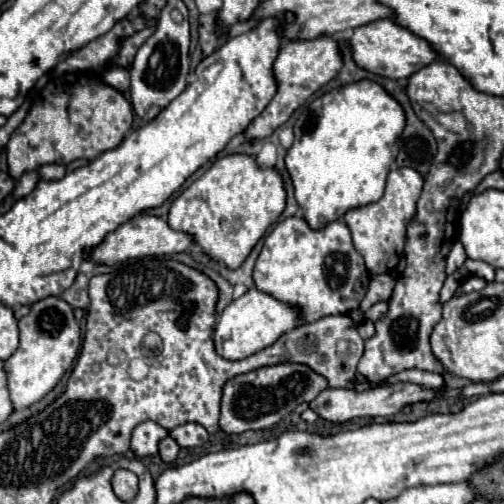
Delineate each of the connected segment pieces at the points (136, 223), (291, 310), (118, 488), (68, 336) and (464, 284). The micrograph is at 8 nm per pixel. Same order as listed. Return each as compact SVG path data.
M136 215L122 227L118 227L114 233L110 233L102 245L98 245L90 259L106 265L114 265L126 259L136 259L136 257L146 257L146 255L174 255L190 249L194 245L194 237L184 233L184 231L174 231L164 219L154 217L154 215Z
M254 287L248 293L244 293L242 297L238 297L236 301L232 301L224 309L224 313L218 317L218 325L214 327L216 353L230 361L250 357L270 345L274 345L280 335L284 335L286 331L290 331L302 323L304 323L304 319L300 315L298 307L282 303L282 301L274 299L272 295L262 293Z
M120 469L114 479L112 487L116 495L136 495L138 493L138 477L126 469Z
M46 297L32 305L30 313L18 321L20 325L20 347L6 359L8 389L14 409L24 409L40 401L50 393L62 375L72 367L80 349L80 327L74 319L72 307L60 297Z
M470 275L464 281L460 281L460 285L456 289L456 295L466 295L466 293L472 293L472 291L480 291L480 289L484 289L484 285L486 285L486 279Z

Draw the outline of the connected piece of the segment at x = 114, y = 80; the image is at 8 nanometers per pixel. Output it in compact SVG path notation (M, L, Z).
M112 67L112 69L104 71L102 81L108 83L110 87L118 89L118 91L126 91L130 85L130 73L126 67Z

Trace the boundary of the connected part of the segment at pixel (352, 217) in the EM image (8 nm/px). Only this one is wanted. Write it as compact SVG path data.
M394 167L388 173L386 191L380 201L346 211L344 223L350 227L354 247L364 257L370 275L392 273L394 267L398 265L406 241L406 223L414 217L422 185L424 185L422 175L412 167Z

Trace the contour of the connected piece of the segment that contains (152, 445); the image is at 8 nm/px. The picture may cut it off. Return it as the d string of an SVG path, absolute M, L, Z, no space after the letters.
M144 421L144 423L134 427L130 449L140 459L148 457L148 455L156 455L158 453L158 441L164 439L166 435L168 435L168 431L164 427L160 427L158 423Z

